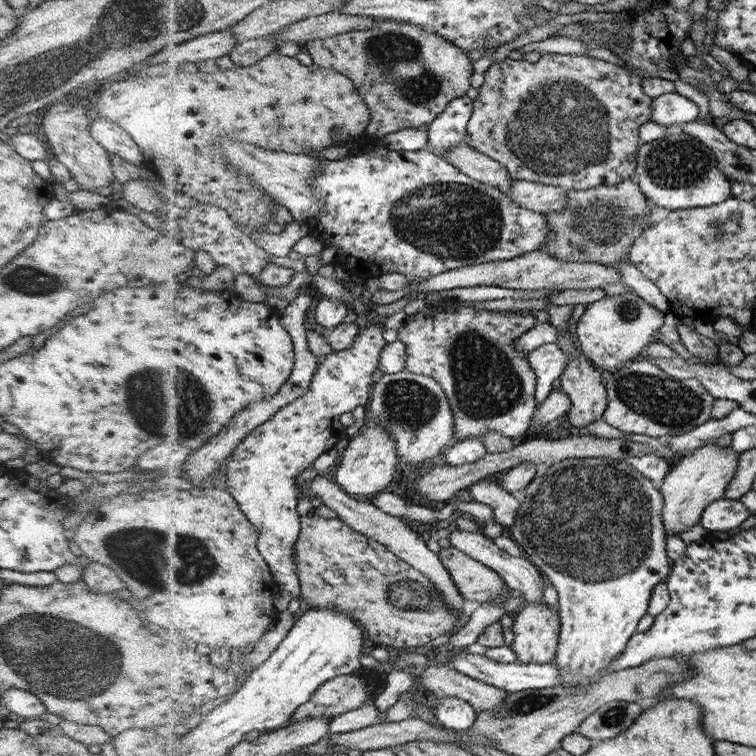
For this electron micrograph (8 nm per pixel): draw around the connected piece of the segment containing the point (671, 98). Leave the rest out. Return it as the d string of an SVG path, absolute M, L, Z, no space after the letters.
M677 92L653 98L652 120L664 126L692 122L698 118L698 105Z

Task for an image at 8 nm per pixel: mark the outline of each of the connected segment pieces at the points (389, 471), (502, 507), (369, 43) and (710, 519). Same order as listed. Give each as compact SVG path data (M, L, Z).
M369 420L368 426L362 434L350 439L347 449L343 452L343 461L337 472L337 482L340 483L346 492L355 497L368 499L384 492L392 486L396 472L398 472L397 440L389 433L389 429L382 424L372 423Z
M480 479L471 488L471 496L474 501L491 506L494 511L495 520L505 528L511 527L518 516L521 505L514 496L504 490L504 487L493 481Z
M384 21L374 28L356 29L332 38L311 40L307 51L316 65L337 70L354 80L361 95L365 97L366 104L373 112L368 133L381 138L400 132L404 128L427 126L445 110L450 102L466 96L466 90L470 88L472 62L466 58L462 48L453 41L446 40L412 23Z
M724 497L710 503L700 521L708 532L724 532L742 526L751 514L741 499Z

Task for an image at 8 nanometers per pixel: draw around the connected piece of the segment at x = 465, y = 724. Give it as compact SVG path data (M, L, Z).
M432 697L430 701L436 718L446 728L469 732L471 726L476 722L475 709L464 700L450 697L435 699Z

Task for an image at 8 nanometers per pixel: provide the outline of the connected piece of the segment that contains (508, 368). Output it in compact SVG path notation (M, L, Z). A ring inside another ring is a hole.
M472 301L448 302L446 309L430 316L414 314L399 330L399 340L407 346L408 370L432 376L439 381L449 399L455 416L453 442L471 436L480 437L495 430L506 438L522 436L530 428L530 420L536 412L535 399L537 376L528 362L528 354L515 347L515 342L538 324L532 315L500 315L498 311L477 310L469 305Z

